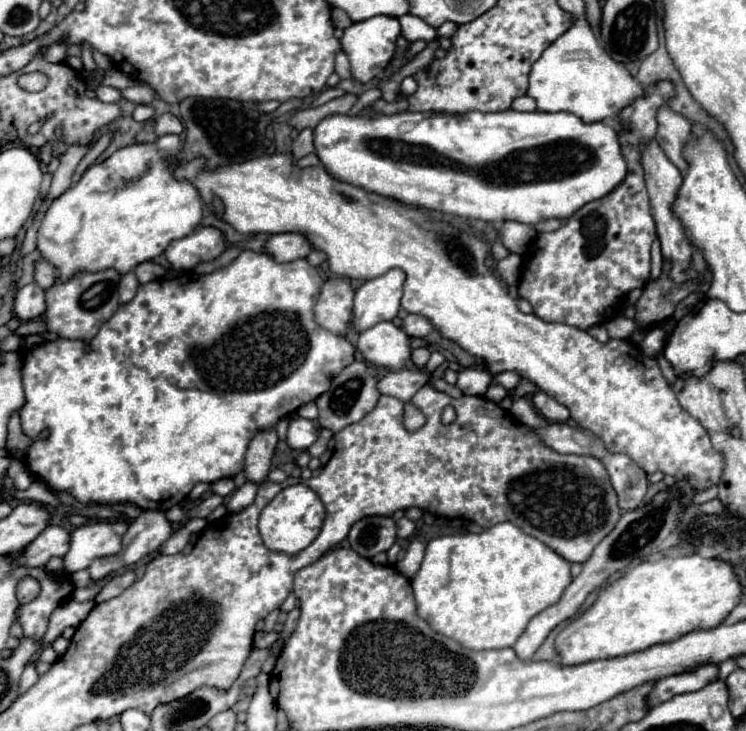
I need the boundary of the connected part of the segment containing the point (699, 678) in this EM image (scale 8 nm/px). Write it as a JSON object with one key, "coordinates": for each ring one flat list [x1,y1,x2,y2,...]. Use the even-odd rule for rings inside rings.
{"coordinates":[[702,665,702,667,698,667,694,671,688,671,688,673,664,677,664,679,654,683,650,695,646,697,646,703,648,703,648,707,654,707,662,701,672,699,674,695,698,691,698,689,706,687,708,683,712,683,716,679,716,673,718,673,716,665]]}

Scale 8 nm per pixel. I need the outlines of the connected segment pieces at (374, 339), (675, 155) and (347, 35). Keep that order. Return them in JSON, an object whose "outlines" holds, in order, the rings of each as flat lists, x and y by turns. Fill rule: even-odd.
{"outlines":[[[384,321,360,333,356,349,368,363,374,363,388,371,406,369,406,363,410,359,408,335,390,321]],[[668,105,660,107,656,113,658,121,658,133,656,141,666,153,666,157,680,169,686,171,686,161,682,157,682,147,686,141,692,139,692,123,686,121,682,115,674,113]],[[376,15,366,21,358,21,358,23,350,25,344,31,344,37,340,41,342,41,344,53,350,59,352,77,360,83,368,83,370,79,380,75,386,69,386,65,390,63,390,59,394,57,398,35,400,35,400,23,396,17,388,17,388,15]]]}

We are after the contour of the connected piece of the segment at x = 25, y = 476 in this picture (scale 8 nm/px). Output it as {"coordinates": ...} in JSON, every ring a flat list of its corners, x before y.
{"coordinates":[[8,469,8,473,14,477,18,489,28,489,28,487,30,487,32,475,30,475,28,469]]}

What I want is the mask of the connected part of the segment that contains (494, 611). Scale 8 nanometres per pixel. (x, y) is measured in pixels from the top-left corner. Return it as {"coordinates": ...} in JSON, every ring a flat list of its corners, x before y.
{"coordinates":[[510,521,480,533,430,539,422,565,410,579,418,615,466,649,512,647,528,621,554,605,570,581,570,563]]}

